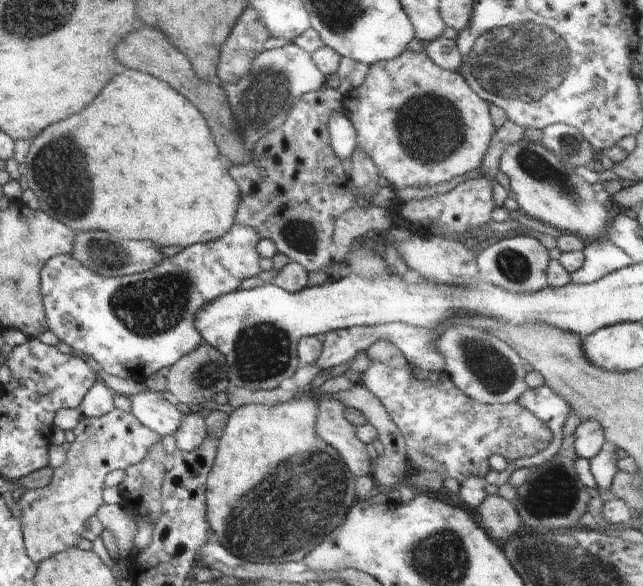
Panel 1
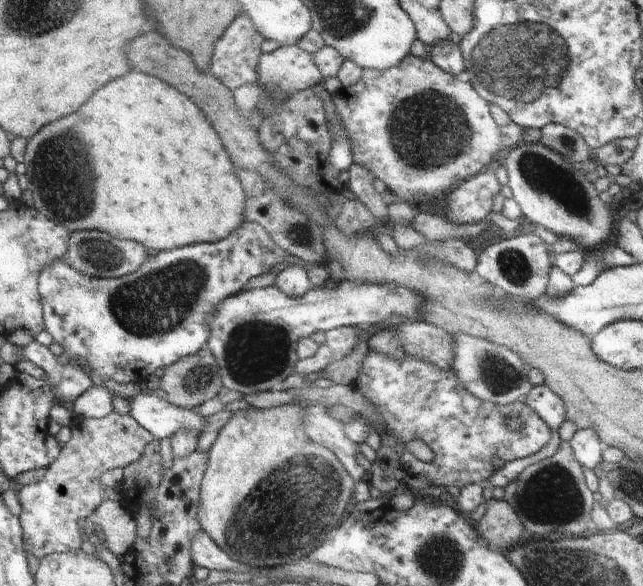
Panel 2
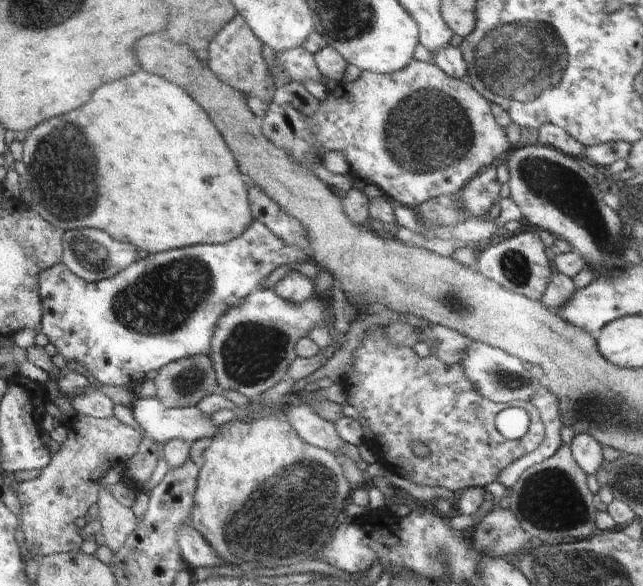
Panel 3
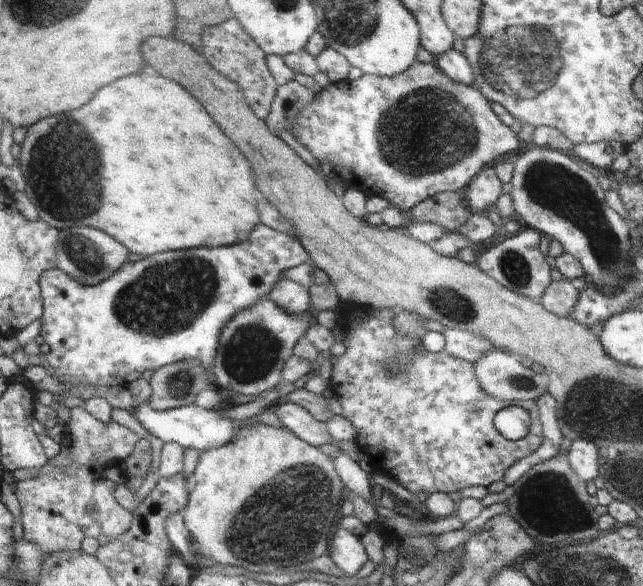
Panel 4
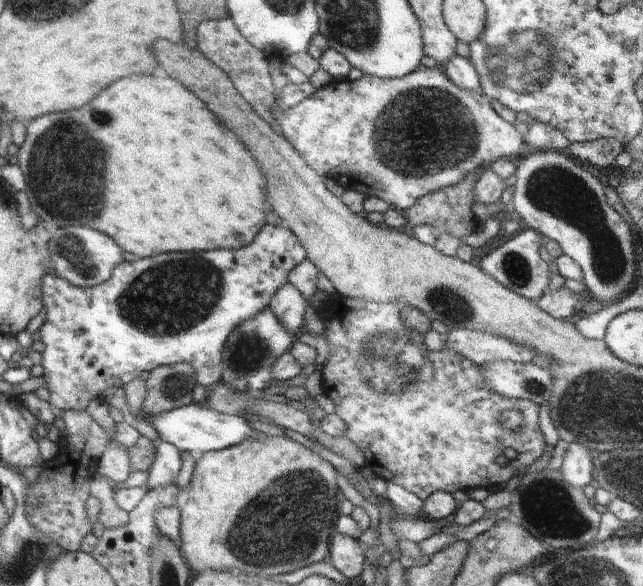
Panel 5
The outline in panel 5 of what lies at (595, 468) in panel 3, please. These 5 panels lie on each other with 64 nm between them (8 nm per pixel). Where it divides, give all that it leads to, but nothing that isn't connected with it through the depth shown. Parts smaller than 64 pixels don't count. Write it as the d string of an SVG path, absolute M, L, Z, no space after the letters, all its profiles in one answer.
M570 443L560 464L563 482L570 487L583 489L594 479L594 468L590 449L577 443Z

